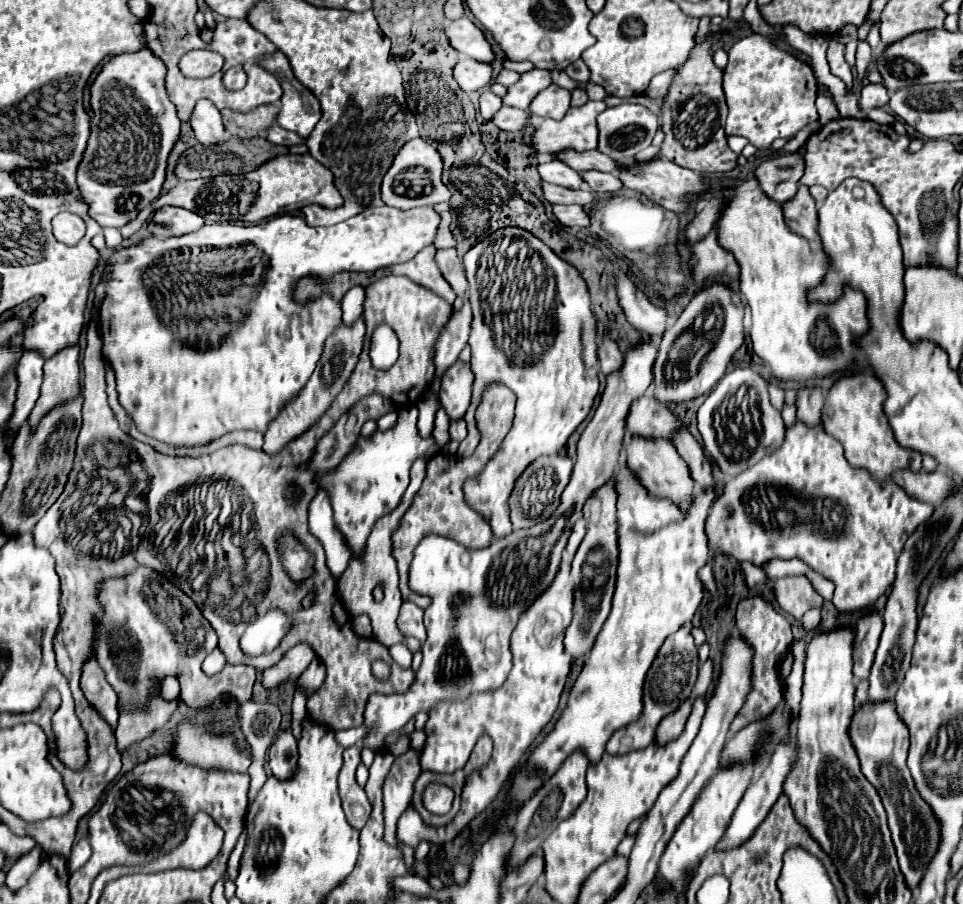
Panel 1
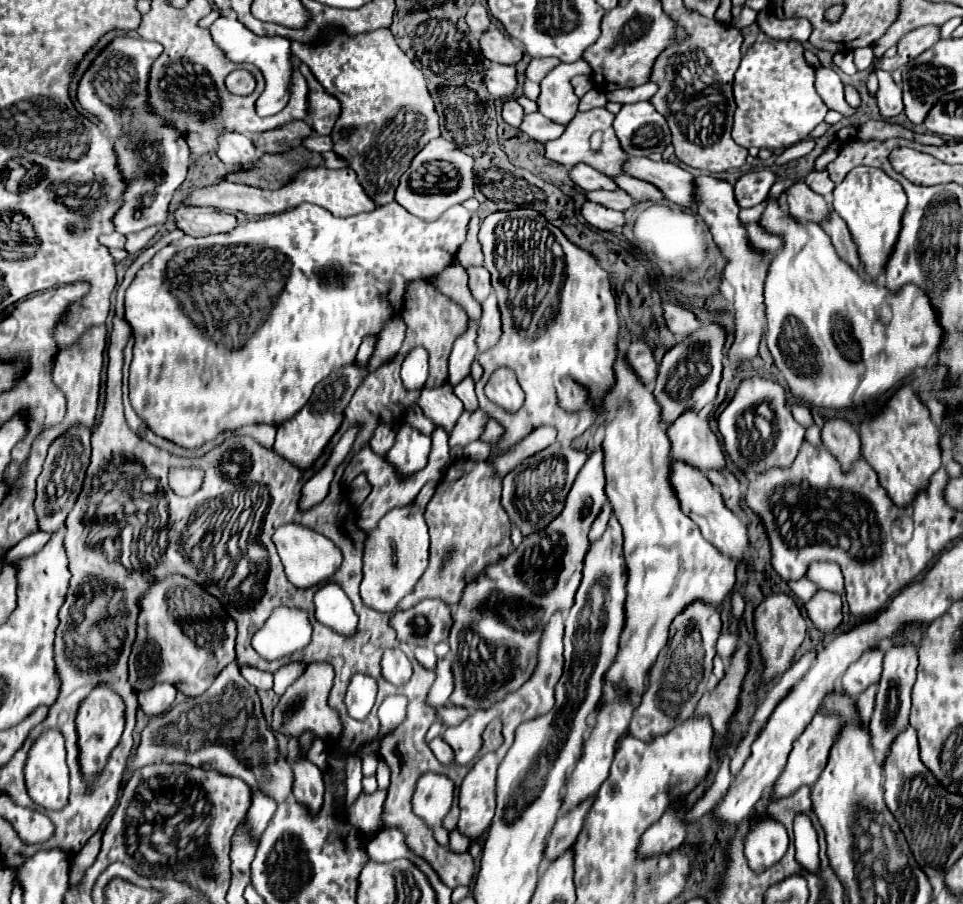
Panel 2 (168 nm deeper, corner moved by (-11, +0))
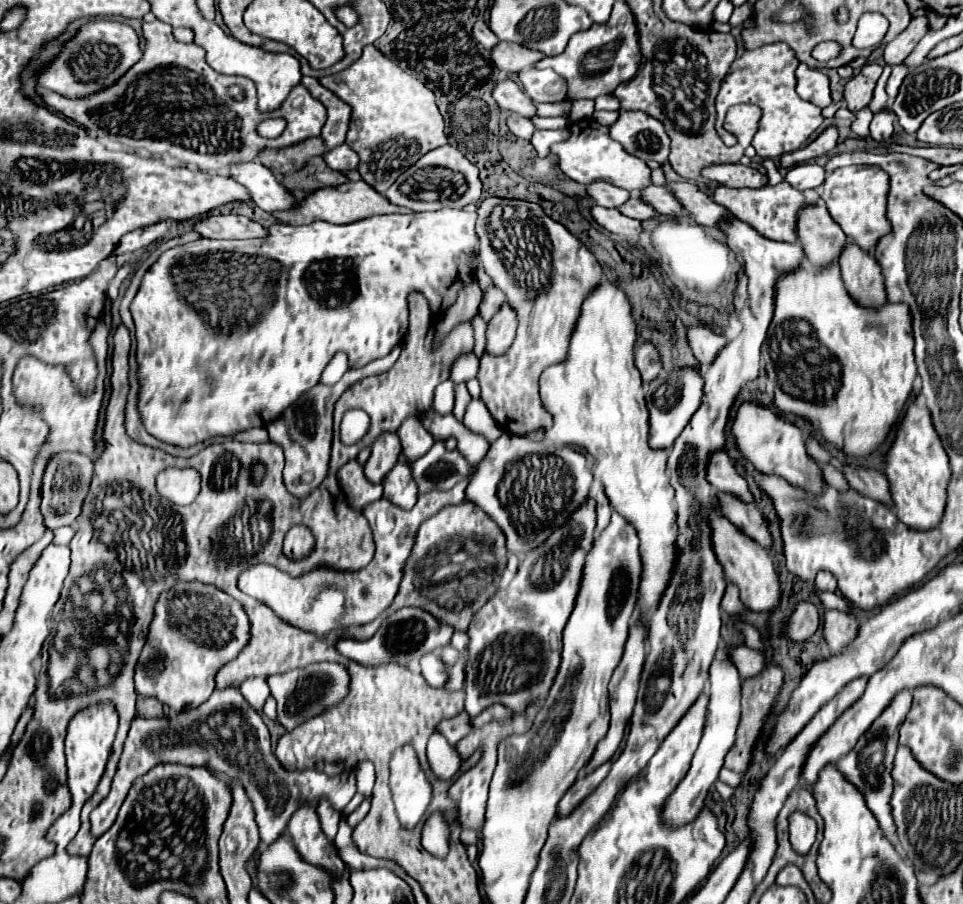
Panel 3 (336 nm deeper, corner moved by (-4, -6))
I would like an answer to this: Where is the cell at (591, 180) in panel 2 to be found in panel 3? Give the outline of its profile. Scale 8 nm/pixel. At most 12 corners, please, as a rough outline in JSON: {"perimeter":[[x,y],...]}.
{"perimeter":[[593,182],[587,192],[599,206],[619,208],[631,196],[609,182]]}

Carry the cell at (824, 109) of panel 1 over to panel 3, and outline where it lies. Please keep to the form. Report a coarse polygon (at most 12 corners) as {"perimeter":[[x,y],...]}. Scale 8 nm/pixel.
{"perimeter":[[799,64],[797,94],[819,108],[833,102],[829,78]]}

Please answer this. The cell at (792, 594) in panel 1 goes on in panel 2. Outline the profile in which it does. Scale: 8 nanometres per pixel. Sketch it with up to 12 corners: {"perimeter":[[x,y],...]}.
{"perimeter":[[818,590],[804,606],[820,632],[842,622],[842,598]]}

